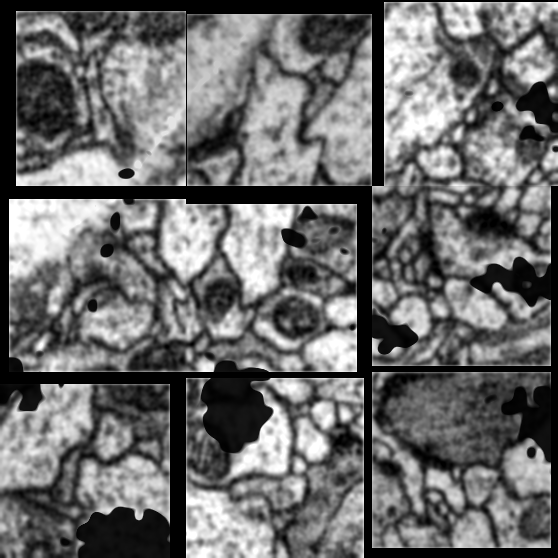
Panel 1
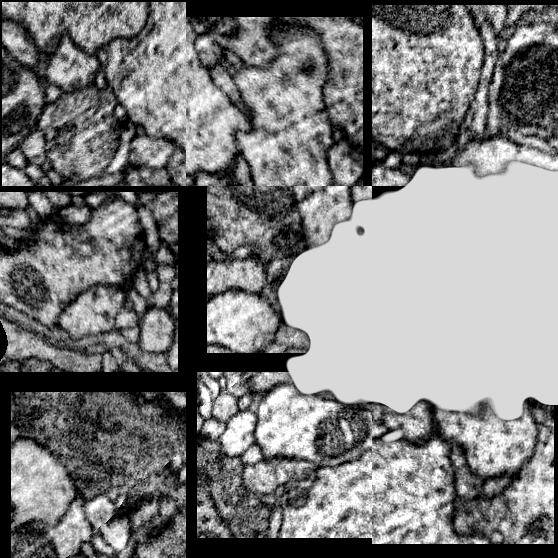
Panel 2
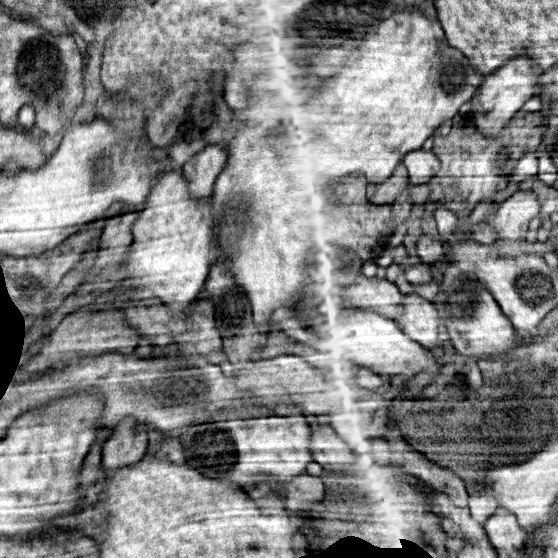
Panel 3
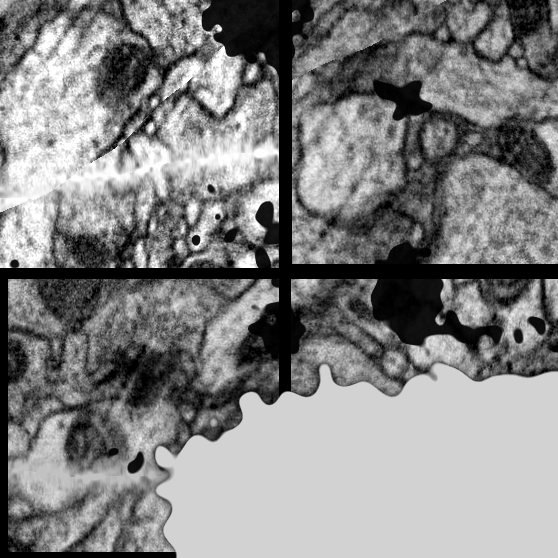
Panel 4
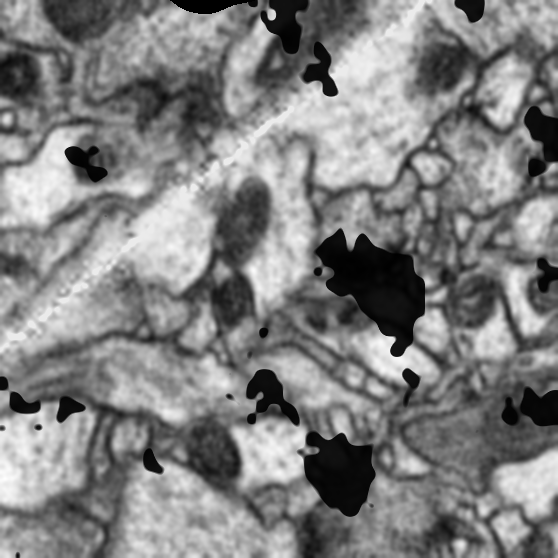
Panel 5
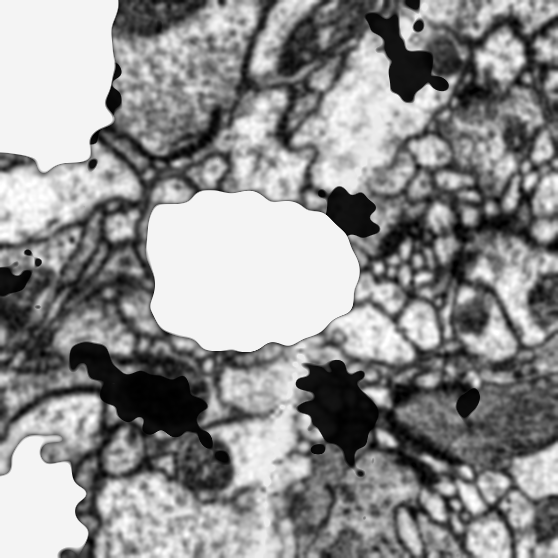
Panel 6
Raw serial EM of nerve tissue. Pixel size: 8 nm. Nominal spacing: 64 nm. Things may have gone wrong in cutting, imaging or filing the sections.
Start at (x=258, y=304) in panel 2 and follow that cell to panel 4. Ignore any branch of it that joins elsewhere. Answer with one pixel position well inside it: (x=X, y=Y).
(x=432, y=344)

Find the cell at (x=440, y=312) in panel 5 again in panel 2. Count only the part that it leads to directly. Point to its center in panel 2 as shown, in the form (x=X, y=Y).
(x=156, y=332)

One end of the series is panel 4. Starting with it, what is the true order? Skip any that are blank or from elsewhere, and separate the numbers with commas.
4, 5, 3, 6, 1, 2

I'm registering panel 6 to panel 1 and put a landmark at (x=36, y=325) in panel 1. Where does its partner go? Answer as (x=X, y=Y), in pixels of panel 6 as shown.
(x=20, y=334)

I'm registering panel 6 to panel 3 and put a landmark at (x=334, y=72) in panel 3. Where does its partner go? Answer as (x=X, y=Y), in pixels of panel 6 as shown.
(x=315, y=94)

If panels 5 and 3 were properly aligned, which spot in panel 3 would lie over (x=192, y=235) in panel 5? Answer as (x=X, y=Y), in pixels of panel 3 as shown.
(x=184, y=249)

